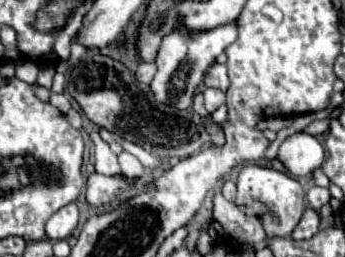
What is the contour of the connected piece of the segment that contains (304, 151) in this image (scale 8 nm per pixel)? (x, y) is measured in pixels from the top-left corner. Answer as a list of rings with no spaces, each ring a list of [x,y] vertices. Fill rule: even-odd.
[[[295,133],[283,145],[279,147],[277,159],[283,161],[283,165],[295,175],[311,175],[315,169],[323,167],[325,163],[325,149],[317,137]]]

